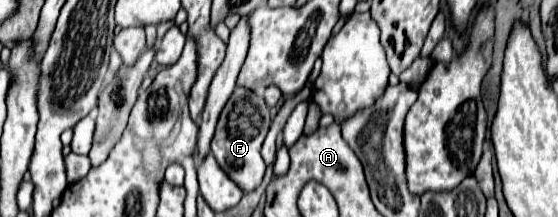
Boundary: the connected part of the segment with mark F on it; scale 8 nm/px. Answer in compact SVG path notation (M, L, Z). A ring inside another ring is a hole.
M236 88L234 94L230 96L230 110L226 112L226 126L216 124L216 134L212 138L210 152L218 160L220 168L244 190L250 192L260 186L262 176L266 172L266 164L260 156L262 142L268 134L268 128L272 124L268 104L264 102L262 96L258 96L252 90Z

